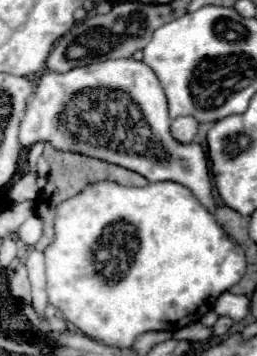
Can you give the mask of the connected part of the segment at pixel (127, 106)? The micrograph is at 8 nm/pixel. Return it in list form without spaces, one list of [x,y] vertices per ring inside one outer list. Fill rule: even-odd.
[[[119,58],[107,62],[95,62],[87,66],[73,68],[65,74],[61,72],[47,72],[39,78],[37,92],[33,94],[31,102],[27,104],[25,116],[21,120],[21,134],[19,140],[25,148],[31,148],[37,142],[49,142],[55,150],[61,152],[75,152],[85,154],[89,158],[99,158],[109,164],[117,164],[121,168],[133,170],[145,176],[149,182],[171,180],[183,184],[193,192],[193,196],[213,212],[215,204],[211,198],[211,182],[209,182],[209,168],[205,152],[199,144],[179,144],[171,138],[169,132],[171,118],[167,114],[167,100],[155,72],[145,64],[133,58]]]

